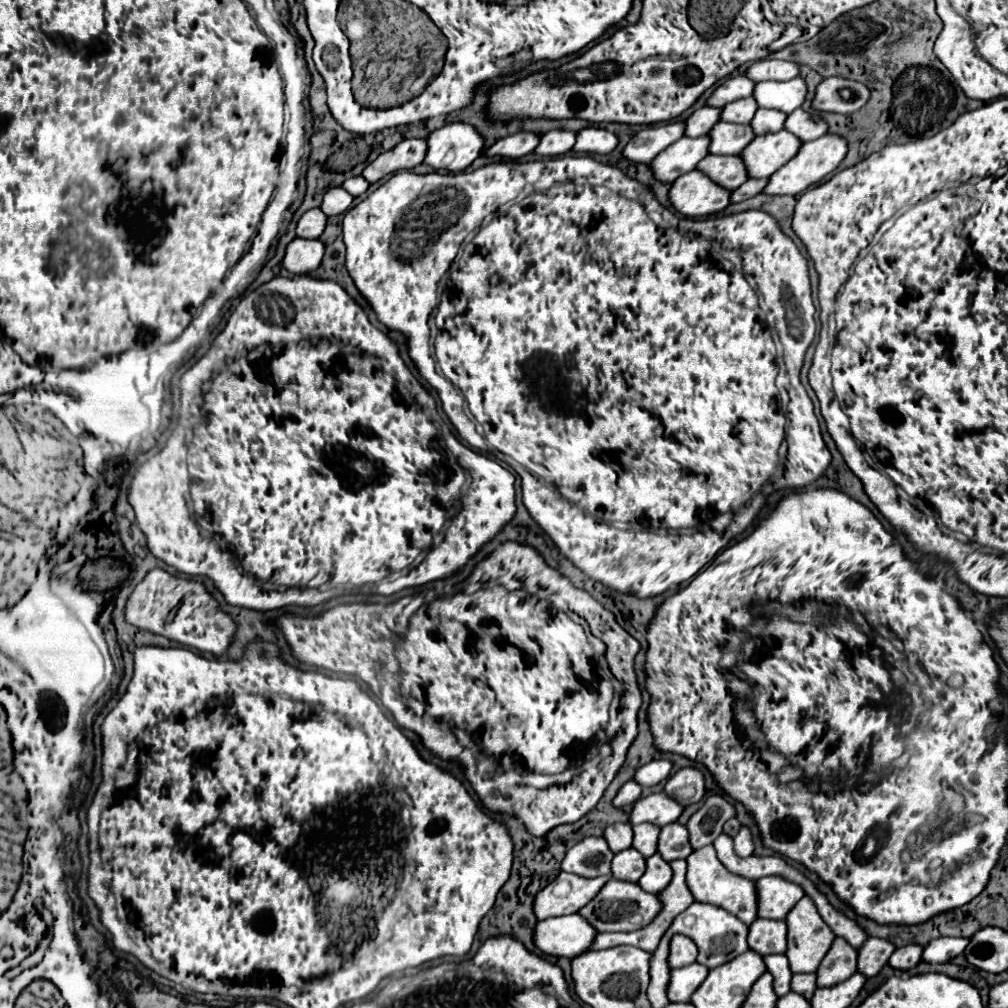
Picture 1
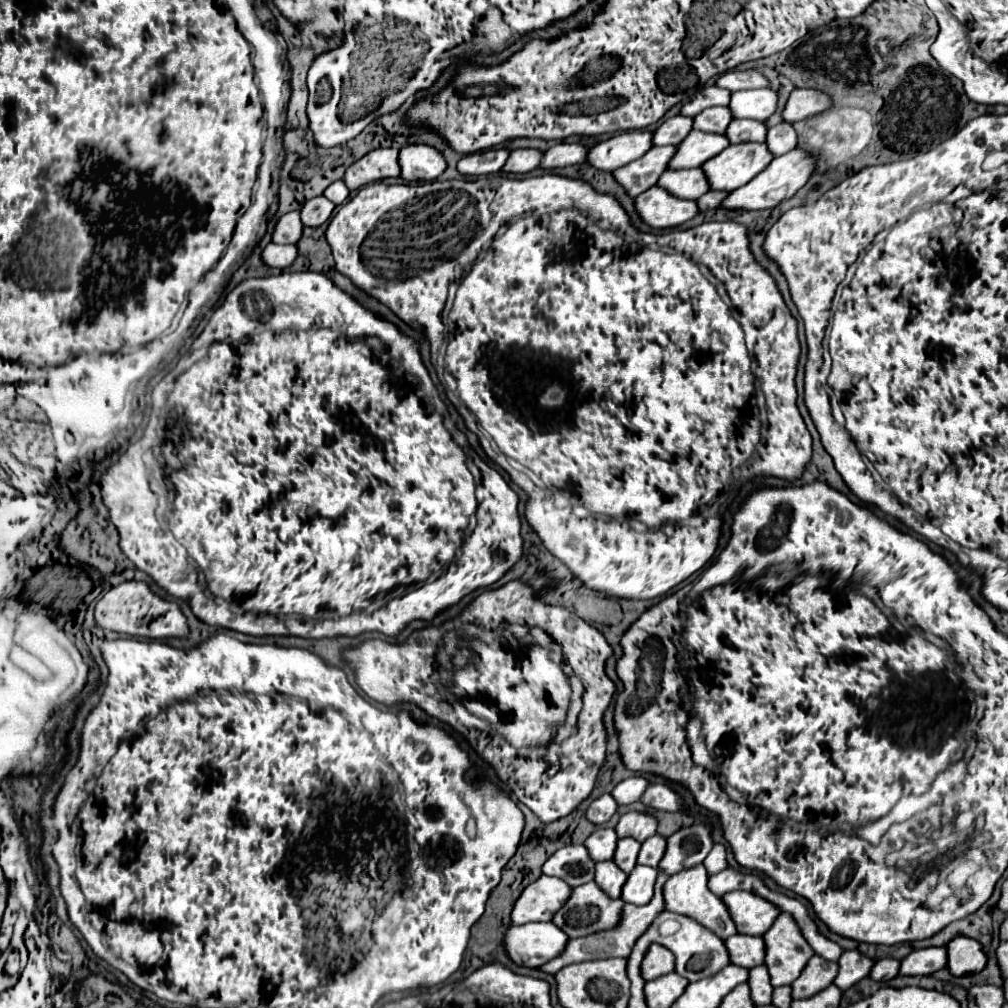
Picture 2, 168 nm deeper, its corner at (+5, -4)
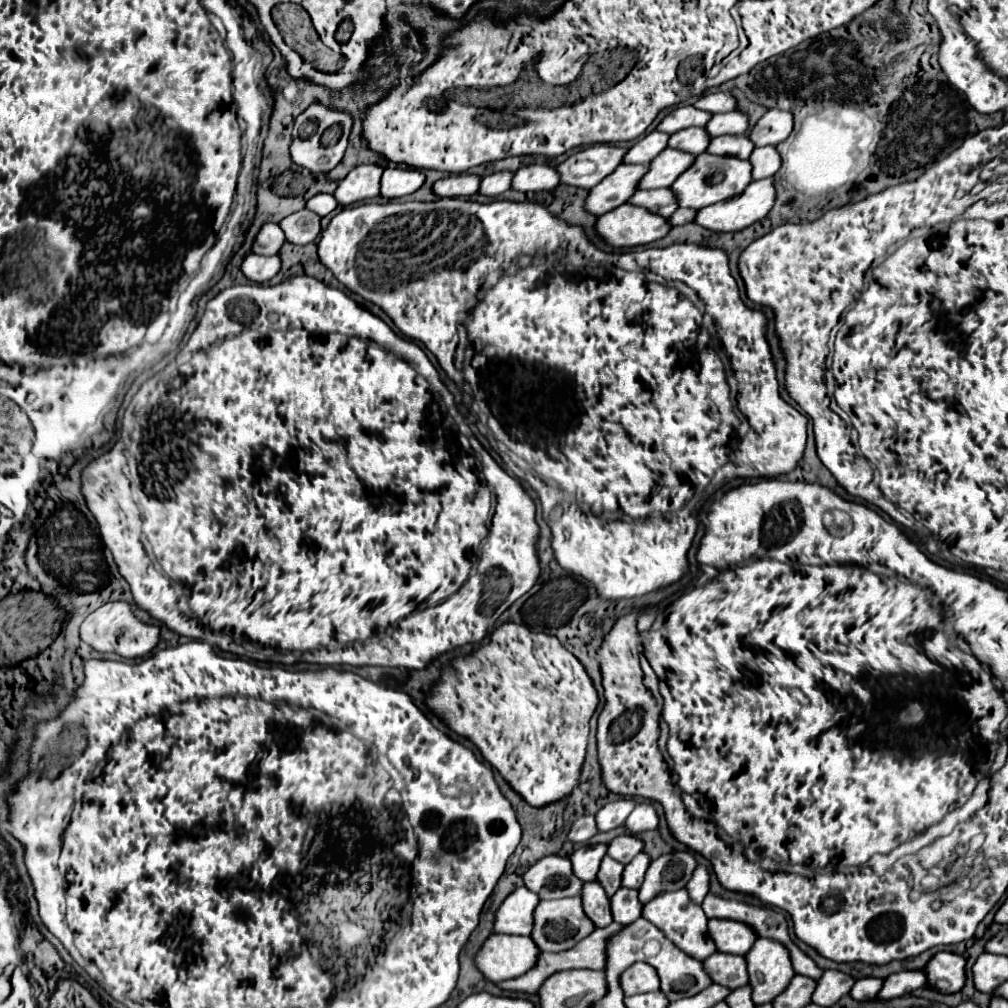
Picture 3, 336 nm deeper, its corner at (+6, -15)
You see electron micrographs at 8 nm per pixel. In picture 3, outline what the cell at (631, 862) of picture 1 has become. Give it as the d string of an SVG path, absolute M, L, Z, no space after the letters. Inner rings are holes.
M596 880L584 884L584 888L582 888L582 908L596 928L606 928L612 922L610 900L604 894L604 888Z

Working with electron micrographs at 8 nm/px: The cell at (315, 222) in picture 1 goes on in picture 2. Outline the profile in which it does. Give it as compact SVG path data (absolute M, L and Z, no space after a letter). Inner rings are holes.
M299 211L287 213L279 219L279 223L275 225L275 233L273 233L273 243L299 243L301 235L303 235L303 223L299 217Z

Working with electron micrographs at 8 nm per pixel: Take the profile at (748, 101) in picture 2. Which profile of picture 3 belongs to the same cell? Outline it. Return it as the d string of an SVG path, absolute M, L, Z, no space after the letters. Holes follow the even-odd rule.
M732 110L726 114L714 114L704 126L710 138L722 136L722 134L744 134L746 128L748 128L748 116L738 110Z

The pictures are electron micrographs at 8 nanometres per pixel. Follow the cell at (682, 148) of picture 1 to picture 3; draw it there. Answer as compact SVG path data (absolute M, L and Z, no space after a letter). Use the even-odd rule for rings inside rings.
M620 164L610 176L606 176L602 182L588 190L586 210L594 216L600 216L624 204L636 192L636 182L644 174L646 166L642 164Z

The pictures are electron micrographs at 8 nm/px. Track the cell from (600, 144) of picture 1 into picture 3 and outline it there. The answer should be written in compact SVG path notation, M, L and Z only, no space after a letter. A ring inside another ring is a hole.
M530 164L522 166L514 172L512 176L512 190L518 192L542 192L556 188L560 182L558 172L550 166L540 166L540 164Z

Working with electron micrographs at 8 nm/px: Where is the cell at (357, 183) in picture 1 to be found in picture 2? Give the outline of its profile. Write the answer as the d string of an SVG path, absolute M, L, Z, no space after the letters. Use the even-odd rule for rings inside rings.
M335 181L335 183L331 183L327 189L325 189L325 193L323 193L329 201L333 201L335 205L343 205L345 201L347 201L347 197L349 197L349 189L347 189L347 185L343 183L343 181Z

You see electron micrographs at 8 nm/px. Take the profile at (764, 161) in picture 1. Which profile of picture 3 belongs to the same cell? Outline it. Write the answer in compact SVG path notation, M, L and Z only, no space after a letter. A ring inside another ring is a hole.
M702 152L696 156L694 164L674 180L670 190L678 196L678 206L700 210L704 206L728 200L732 196L742 194L742 190L750 184L750 162L748 160L734 160L734 156L714 156Z

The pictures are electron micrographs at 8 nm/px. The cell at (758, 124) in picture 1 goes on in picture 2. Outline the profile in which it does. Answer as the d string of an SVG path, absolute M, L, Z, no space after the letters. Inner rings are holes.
M733 119L727 133L731 143L745 143L745 141L765 141L767 125L755 119Z

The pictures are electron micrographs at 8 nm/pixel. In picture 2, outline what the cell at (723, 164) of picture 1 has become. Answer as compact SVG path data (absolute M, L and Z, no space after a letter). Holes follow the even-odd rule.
M673 169L661 175L659 187L665 187L669 193L683 199L699 199L701 193L707 193L707 177L703 177L703 169Z

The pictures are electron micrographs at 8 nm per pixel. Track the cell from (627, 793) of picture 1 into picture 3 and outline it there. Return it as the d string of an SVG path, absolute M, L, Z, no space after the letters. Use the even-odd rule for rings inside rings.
M580 816L578 820L574 820L570 832L568 832L568 840L570 842L586 842L596 834L596 822L594 816Z

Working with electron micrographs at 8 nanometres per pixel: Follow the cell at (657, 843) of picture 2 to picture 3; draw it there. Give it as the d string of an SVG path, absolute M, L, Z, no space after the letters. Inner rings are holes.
M640 852L630 864L626 864L624 872L622 872L622 886L638 890L640 884L642 884L642 880L644 880L644 872L648 870L650 862L652 862L650 856L644 854L644 852Z

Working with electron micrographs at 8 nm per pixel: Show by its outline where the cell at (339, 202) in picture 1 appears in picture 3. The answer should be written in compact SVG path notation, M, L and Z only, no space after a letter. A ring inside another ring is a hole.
M298 210L278 222L290 244L308 244L320 234L320 216L310 210Z

